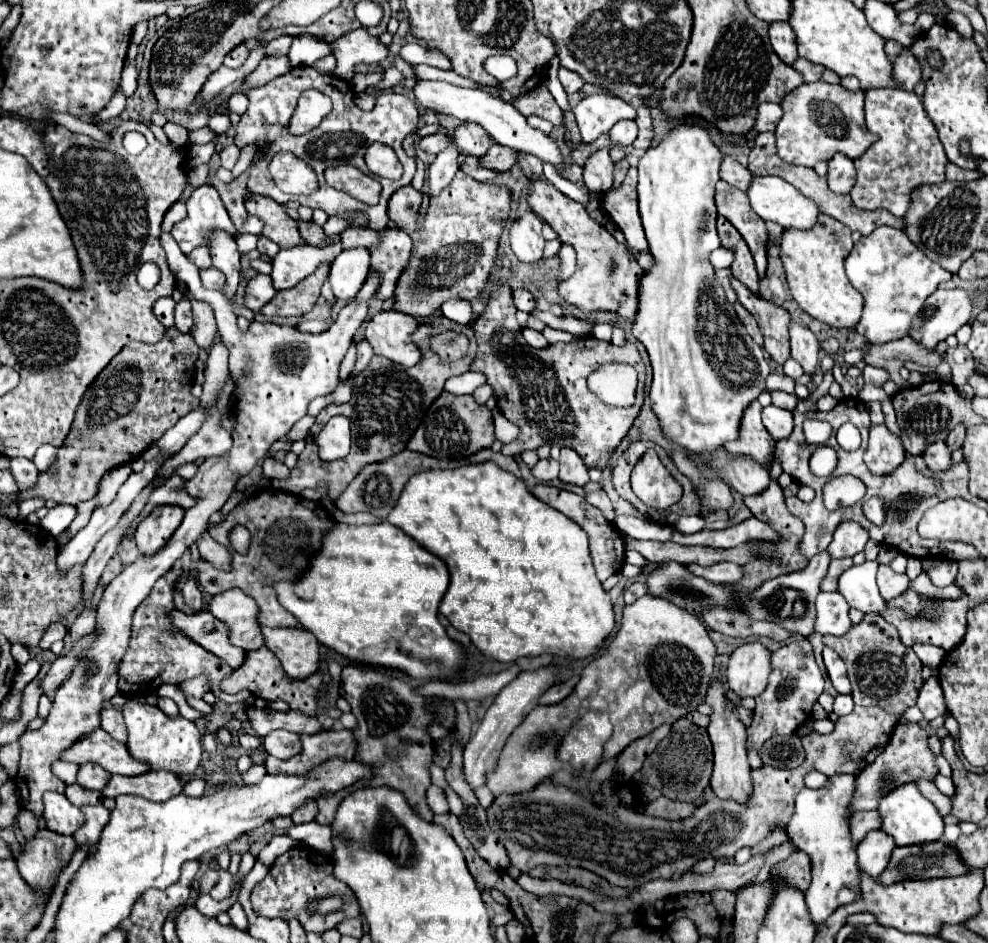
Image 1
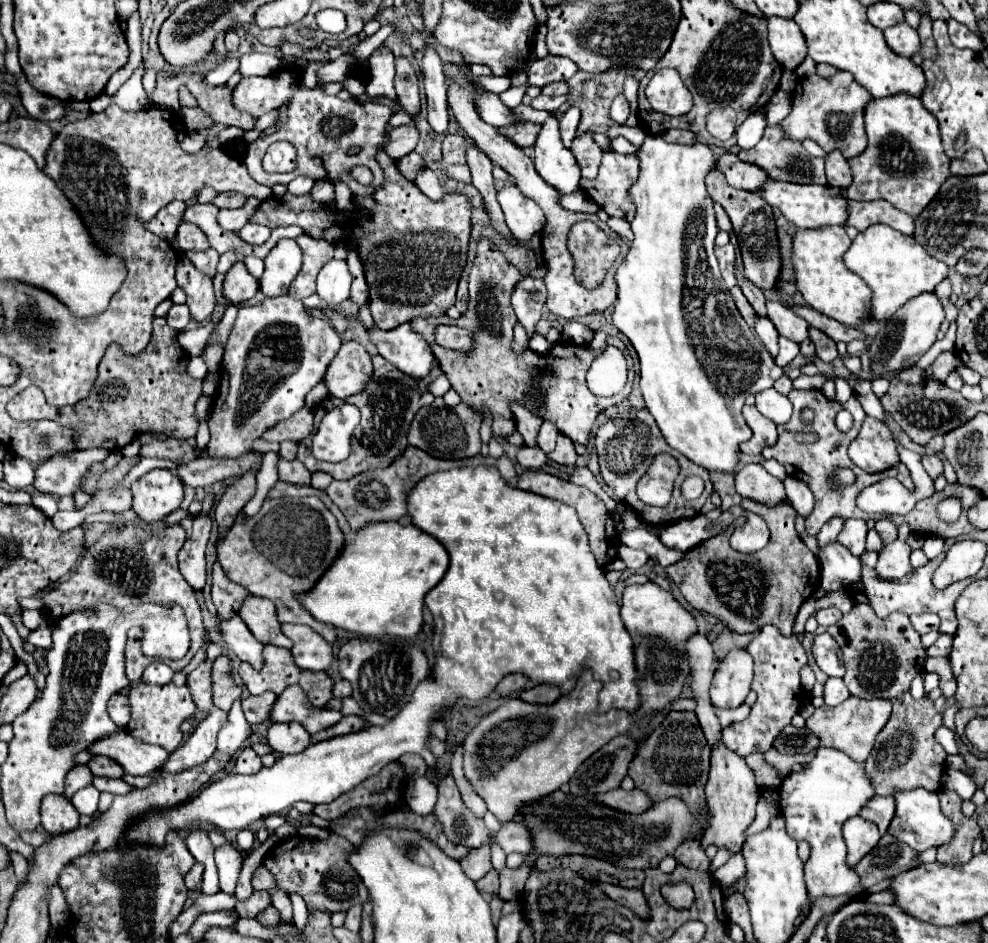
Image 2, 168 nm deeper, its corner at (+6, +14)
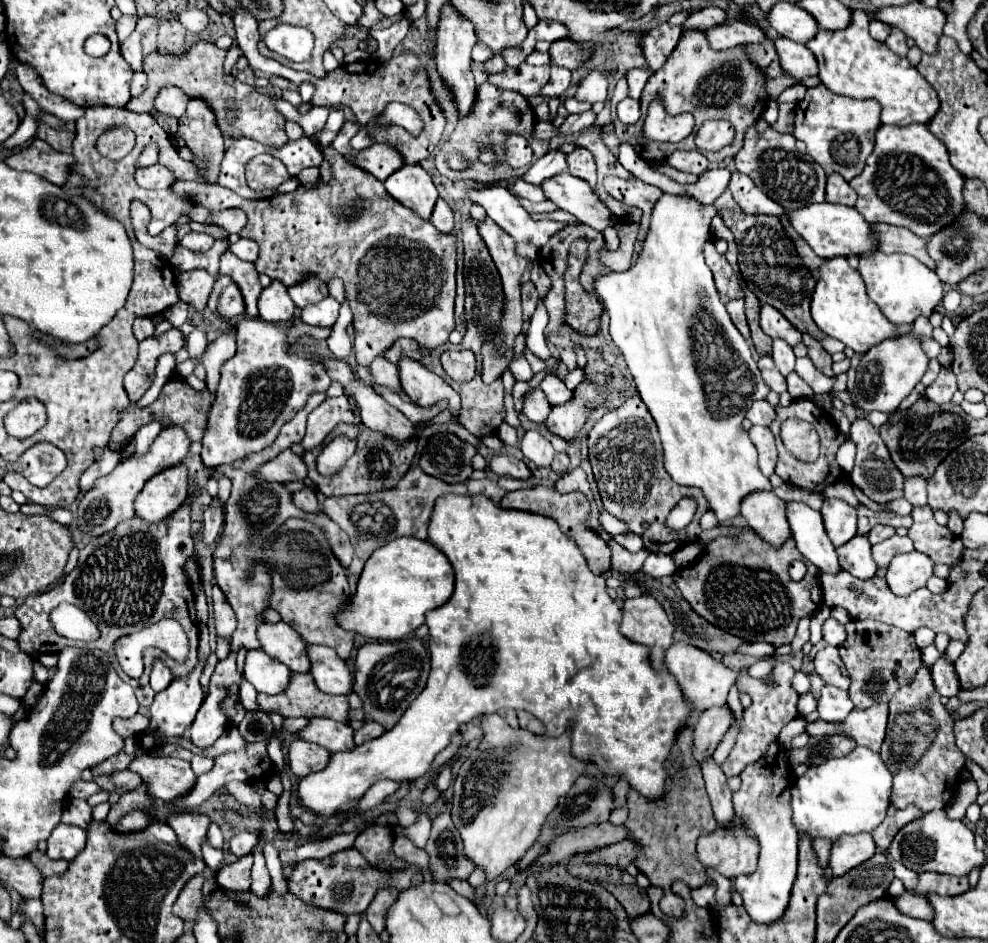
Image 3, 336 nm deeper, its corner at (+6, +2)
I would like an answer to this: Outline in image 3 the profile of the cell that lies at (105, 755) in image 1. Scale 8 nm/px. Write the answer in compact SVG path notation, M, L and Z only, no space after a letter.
M144 754L132 760L130 770L140 772L142 782L148 786L148 792L164 802L174 802L186 796L198 780L190 768L190 762L172 756L152 758Z

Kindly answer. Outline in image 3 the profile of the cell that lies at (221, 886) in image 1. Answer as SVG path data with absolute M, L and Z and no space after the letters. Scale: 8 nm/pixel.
M172 812L168 814L168 824L178 834L178 840L182 846L196 852L196 856L202 856L200 840L206 836L206 830L210 826L210 818L206 814Z

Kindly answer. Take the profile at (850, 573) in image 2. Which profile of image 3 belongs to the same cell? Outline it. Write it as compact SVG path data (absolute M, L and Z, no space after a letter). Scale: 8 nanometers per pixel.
M788 502L786 518L798 550L822 572L840 572L838 556L826 536L822 516L804 502Z

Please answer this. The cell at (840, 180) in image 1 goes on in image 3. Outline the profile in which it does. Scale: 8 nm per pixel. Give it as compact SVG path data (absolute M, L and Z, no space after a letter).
M832 174L828 178L828 186L826 186L826 202L842 204L842 206L854 206L856 204L856 192L850 188L850 184L842 176Z

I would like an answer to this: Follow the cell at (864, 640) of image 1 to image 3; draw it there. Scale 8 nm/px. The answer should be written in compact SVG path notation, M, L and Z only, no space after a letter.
M850 620L846 624L846 632L848 638L840 646L840 658L852 680L850 698L854 706L868 708L878 702L890 702L896 688L908 684L916 674L916 668L920 668L922 656L920 648L916 648L914 636L876 620Z

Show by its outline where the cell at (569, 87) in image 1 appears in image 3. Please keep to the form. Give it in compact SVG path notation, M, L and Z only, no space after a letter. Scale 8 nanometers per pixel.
M552 66L550 80L542 88L542 94L544 96L562 96L562 94L566 94L568 88L570 88L570 70L560 68L560 66Z

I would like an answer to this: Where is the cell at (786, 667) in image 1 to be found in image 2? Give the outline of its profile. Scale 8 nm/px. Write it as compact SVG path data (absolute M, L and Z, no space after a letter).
M764 626L758 636L748 644L748 652L754 658L754 682L752 690L758 694L756 704L752 706L746 720L740 724L730 724L722 730L722 740L740 756L752 752L766 752L772 746L772 740L784 726L790 724L792 716L800 710L804 702L804 690L800 682L800 670L808 664L808 656L798 640L798 636L782 636L776 628Z

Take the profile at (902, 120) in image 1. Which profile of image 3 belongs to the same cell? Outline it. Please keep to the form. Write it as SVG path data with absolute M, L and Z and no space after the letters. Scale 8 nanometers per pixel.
M882 124L876 132L876 148L866 160L864 172L856 176L850 186L858 194L854 208L870 224L884 222L904 226L926 240L956 222L966 208L962 196L964 178L952 168L946 146L922 124L910 124L908 128Z

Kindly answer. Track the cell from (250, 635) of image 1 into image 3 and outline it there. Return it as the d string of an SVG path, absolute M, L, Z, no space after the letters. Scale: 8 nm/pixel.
M262 622L258 626L258 638L260 638L262 650L272 658L282 660L292 672L310 670L308 644L286 622L278 622L278 624Z

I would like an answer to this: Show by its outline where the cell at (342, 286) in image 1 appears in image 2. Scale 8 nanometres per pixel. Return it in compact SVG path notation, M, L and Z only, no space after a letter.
M330 260L318 274L318 294L330 306L336 306L350 296L350 284L352 274L346 260Z

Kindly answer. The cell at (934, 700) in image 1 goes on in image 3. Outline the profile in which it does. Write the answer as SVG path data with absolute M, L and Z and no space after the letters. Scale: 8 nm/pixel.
M940 656L938 662L932 666L932 678L940 696L952 698L960 692L960 682L954 670L954 662L950 662L946 656Z

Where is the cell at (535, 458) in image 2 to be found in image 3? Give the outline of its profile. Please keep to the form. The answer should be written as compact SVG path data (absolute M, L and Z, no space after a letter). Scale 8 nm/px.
M494 454L488 462L488 468L496 476L508 476L508 478L520 478L520 480L526 480L532 476L532 472L528 470L524 462L520 462L514 456L504 456L504 454Z

